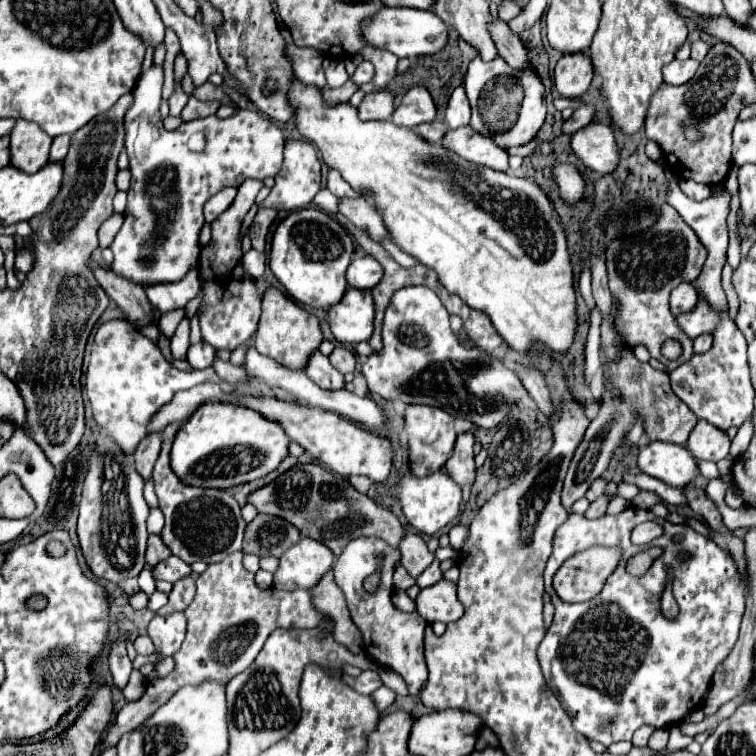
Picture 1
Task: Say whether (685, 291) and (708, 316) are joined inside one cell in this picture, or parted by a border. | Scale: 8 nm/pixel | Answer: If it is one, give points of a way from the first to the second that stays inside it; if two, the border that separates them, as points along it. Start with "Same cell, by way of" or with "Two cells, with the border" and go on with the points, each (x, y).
Two cells, with the border (675, 316), (686, 313), (695, 307), (698, 292)

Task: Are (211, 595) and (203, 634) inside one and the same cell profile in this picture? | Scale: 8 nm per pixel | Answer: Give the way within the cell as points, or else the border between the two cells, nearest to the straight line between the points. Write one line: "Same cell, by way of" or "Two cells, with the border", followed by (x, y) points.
Same cell, by way of (206, 633)

